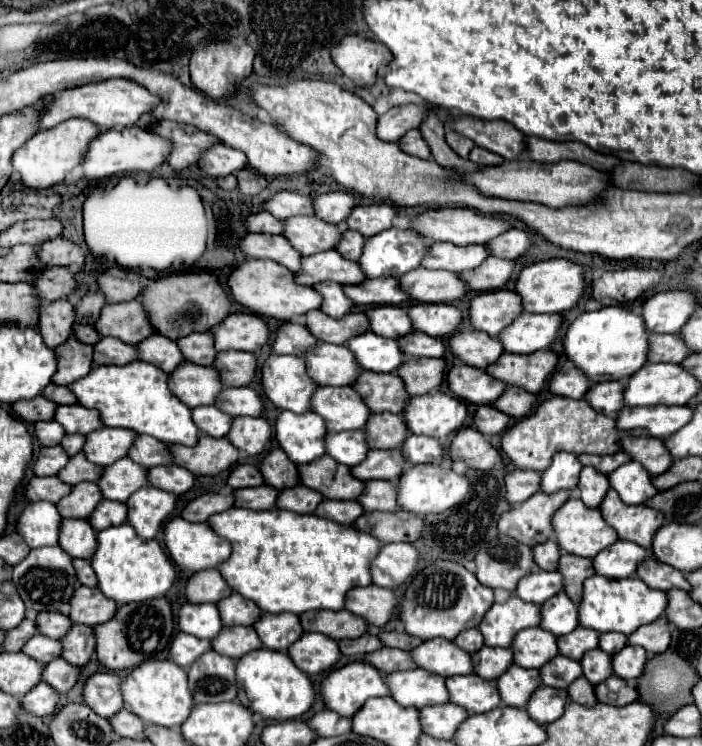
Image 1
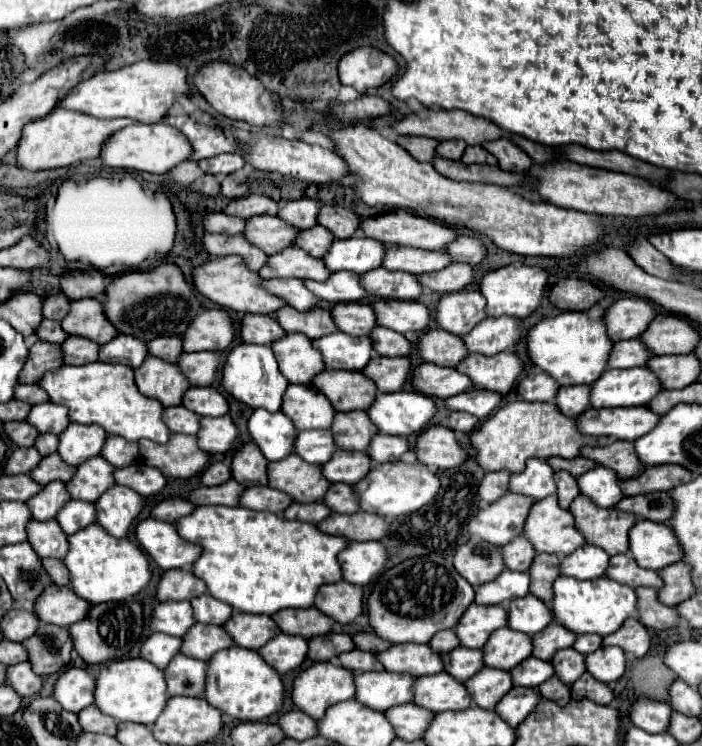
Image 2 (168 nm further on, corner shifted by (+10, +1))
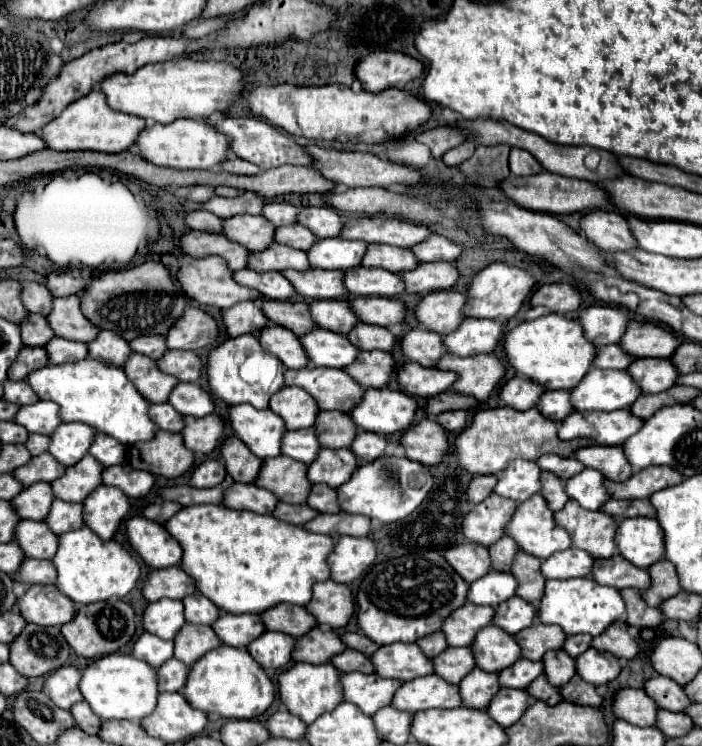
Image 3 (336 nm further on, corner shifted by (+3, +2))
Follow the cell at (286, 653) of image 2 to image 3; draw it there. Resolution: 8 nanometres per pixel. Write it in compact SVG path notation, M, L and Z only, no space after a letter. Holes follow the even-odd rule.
M265 631L263 637L259 635L255 641L247 645L247 651L263 669L271 669L271 667L281 669L291 661L293 645L295 645L293 637L287 637L285 633Z

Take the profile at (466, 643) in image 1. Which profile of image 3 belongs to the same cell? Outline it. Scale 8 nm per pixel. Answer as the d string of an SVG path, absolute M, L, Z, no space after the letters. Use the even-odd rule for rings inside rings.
M431 633L431 635L427 635L427 637L421 637L421 639L417 639L415 641L417 645L419 645L419 649L431 659L431 657L435 657L435 655L439 655L443 649L447 649L447 643L443 641L443 633Z

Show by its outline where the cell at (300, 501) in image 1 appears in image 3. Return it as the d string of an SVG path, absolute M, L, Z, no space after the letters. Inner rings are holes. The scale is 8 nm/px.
M233 483L223 493L221 505L229 509L247 509L253 513L271 513L277 505L277 497L271 491L261 489L257 485Z

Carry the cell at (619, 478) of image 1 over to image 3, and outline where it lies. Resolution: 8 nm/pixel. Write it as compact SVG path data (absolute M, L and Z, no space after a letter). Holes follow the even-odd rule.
M583 469L575 477L567 479L565 493L589 511L597 511L609 499L609 493L603 487L603 475L595 469Z

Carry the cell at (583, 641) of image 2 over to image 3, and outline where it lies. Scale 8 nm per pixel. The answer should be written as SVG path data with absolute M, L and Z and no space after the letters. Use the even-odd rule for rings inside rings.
M571 635L563 643L563 651L569 653L575 659L575 657L579 657L579 653L583 653L583 651L589 649L591 639L593 639L591 635Z

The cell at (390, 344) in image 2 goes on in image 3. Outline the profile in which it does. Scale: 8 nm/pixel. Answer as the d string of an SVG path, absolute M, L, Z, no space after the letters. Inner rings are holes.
M357 323L347 335L345 335L357 349L363 351L391 351L395 345L395 337L385 327L375 327L367 323Z

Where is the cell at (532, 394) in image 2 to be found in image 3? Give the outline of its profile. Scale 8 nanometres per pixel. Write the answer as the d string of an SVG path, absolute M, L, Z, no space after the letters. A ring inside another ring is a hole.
M513 377L501 387L499 401L511 409L527 411L535 407L541 393L543 389L539 389L539 385L531 385L531 381L527 381L525 377Z

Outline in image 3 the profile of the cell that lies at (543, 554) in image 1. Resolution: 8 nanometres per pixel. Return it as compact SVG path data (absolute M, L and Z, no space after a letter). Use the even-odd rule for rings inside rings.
M501 537L499 541L495 541L495 543L489 547L491 567L493 567L495 571L509 571L515 553L517 553L515 541L511 541L509 537Z

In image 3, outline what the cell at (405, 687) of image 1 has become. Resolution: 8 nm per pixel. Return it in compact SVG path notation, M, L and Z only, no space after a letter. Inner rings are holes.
M343 673L339 677L339 683L343 687L343 701L357 705L367 715L373 715L381 707L387 707L397 687L401 685L401 681L363 673Z

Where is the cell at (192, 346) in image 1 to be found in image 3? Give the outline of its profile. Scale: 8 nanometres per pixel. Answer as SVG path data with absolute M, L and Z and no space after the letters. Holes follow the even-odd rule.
M155 335L137 337L137 339L129 341L129 345L131 345L131 349L133 349L135 353L147 355L147 357L151 357L151 359L159 359L159 357L163 357L163 351L167 349L163 337L155 337Z

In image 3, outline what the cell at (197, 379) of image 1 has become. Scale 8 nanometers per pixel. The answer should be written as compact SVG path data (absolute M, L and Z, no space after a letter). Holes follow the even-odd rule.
M131 353L123 365L127 379L149 403L165 403L171 389L179 383L175 377L161 373L153 359L139 353Z

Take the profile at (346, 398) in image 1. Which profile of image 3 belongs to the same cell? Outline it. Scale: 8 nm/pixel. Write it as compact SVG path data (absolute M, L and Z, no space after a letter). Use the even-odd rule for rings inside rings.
M283 387L275 395L271 395L269 409L279 415L287 429L305 429L313 427L319 407L313 397L299 387Z

